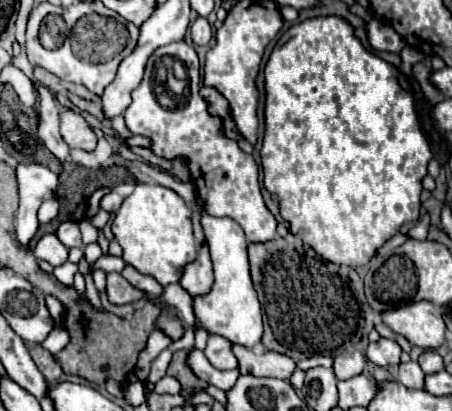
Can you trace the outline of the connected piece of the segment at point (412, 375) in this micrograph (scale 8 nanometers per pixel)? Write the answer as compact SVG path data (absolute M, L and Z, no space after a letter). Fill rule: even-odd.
M416 361L400 363L398 381L410 389L422 389L424 387L424 371L420 369L420 365Z

